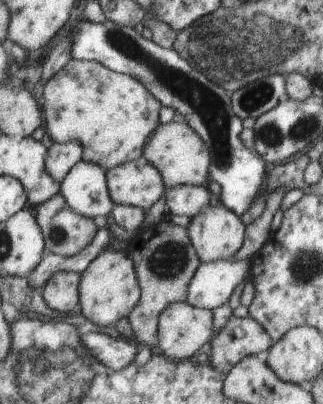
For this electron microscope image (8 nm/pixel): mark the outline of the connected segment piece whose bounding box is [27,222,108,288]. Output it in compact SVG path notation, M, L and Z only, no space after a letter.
M99 222L98 234L81 253L75 254L74 257L45 253L38 268L27 276L27 285L31 288L43 287L51 276L55 276L59 272L80 274L103 251L107 243L108 230Z

